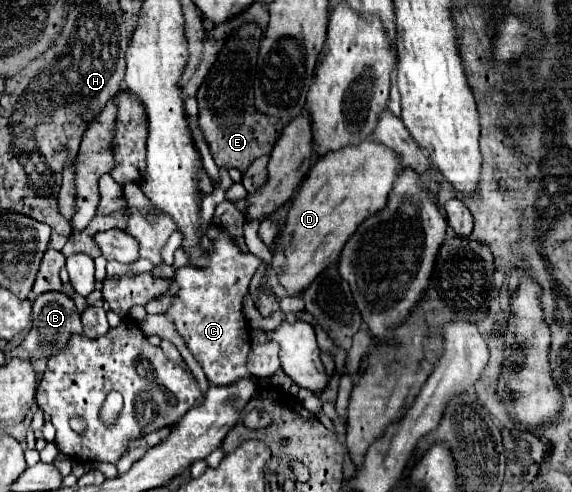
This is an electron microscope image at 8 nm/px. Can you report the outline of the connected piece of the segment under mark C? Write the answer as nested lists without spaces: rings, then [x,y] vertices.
[[[220,229],[220,237],[214,241],[214,249],[216,251],[210,255],[210,265],[206,269],[186,265],[176,271],[174,279],[180,289],[172,297],[172,307],[166,315],[176,323],[178,333],[202,365],[210,385],[226,387],[250,375],[246,369],[250,333],[242,313],[242,299],[262,261],[252,253],[242,253],[224,229]]]

